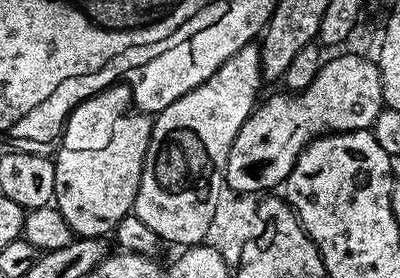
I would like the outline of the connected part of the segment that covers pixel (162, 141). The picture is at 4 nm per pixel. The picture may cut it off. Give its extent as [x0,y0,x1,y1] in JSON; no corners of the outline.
[134,42,262,246]

